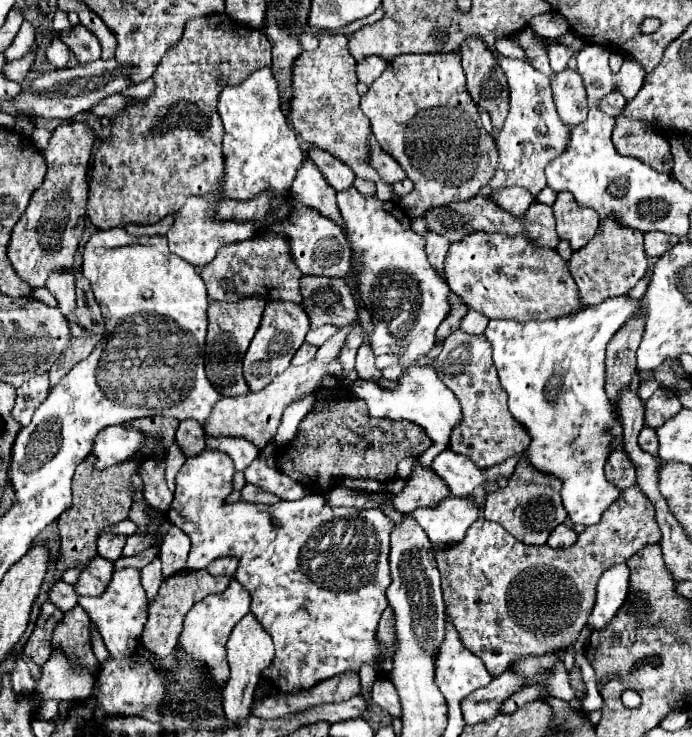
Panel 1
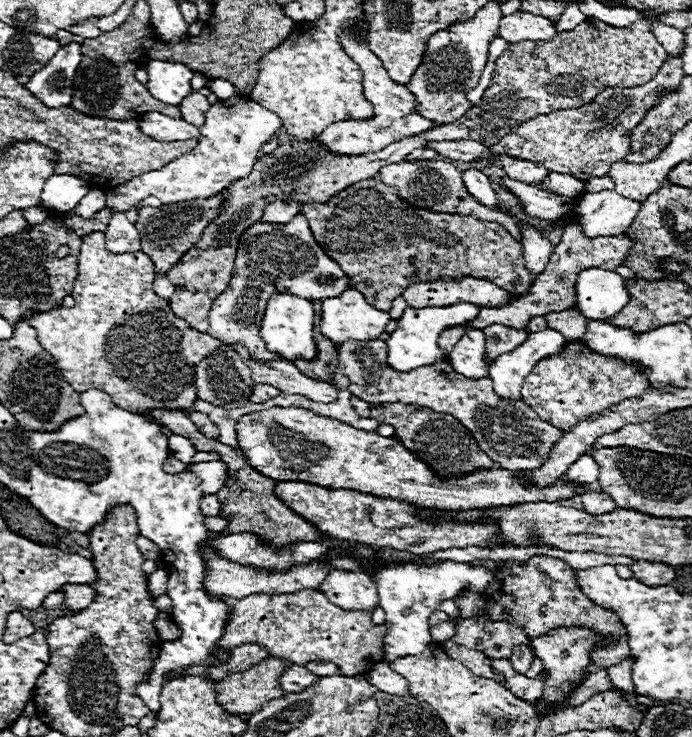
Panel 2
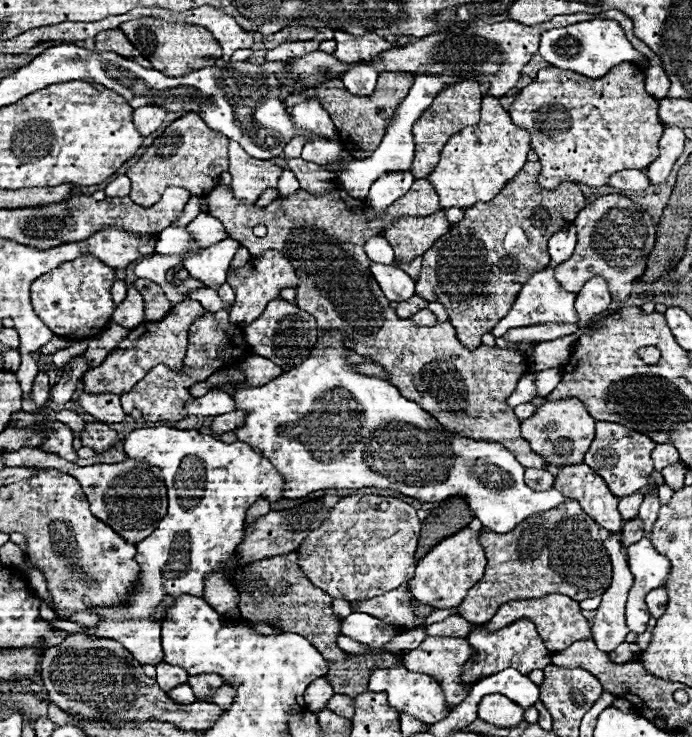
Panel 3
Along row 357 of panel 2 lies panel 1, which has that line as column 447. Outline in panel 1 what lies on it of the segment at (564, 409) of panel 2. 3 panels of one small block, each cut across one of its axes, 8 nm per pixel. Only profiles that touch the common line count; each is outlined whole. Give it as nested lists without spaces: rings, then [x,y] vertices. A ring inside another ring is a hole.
[[[632,486],[620,494],[608,512],[604,512],[602,522],[580,532],[578,540],[570,548],[550,548],[548,544],[526,546],[512,538],[500,524],[478,518],[468,530],[464,544],[446,550],[434,548],[434,554],[442,576],[442,592],[448,618],[456,626],[460,638],[464,640],[464,646],[480,656],[492,676],[498,676],[512,664],[512,660],[530,654],[560,652],[564,648],[570,648],[588,622],[600,576],[610,566],[626,562],[642,546],[654,542],[660,542],[660,528],[654,518],[654,506],[638,486]]]

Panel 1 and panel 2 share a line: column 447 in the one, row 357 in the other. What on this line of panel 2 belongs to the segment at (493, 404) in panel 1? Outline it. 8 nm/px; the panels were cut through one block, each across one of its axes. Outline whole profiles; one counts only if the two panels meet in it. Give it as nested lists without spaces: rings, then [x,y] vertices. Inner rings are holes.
[[[348,340],[338,348],[340,368],[352,382],[348,390],[368,402],[402,402],[430,408],[434,412],[452,414],[458,418],[478,440],[478,446],[500,466],[508,470],[532,470],[540,468],[548,458],[552,446],[560,440],[564,430],[540,420],[540,416],[522,400],[504,400],[494,394],[492,380],[472,380],[456,374],[450,362],[438,362],[438,366],[422,366],[420,370],[396,372],[386,364],[386,342],[356,342]]]

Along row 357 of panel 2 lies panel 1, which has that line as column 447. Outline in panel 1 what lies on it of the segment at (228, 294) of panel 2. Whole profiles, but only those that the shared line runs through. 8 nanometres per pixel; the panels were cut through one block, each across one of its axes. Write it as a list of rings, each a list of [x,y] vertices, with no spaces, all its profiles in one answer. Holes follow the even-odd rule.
[[[472,232],[464,236],[460,242],[452,242],[446,254],[444,272],[448,286],[454,294],[458,294],[468,308],[482,312],[486,318],[508,318],[516,322],[526,320],[550,320],[568,316],[580,308],[578,286],[568,270],[568,262],[554,250],[536,246],[534,240],[528,240],[524,232],[518,236],[508,234],[488,234],[488,232]]]

